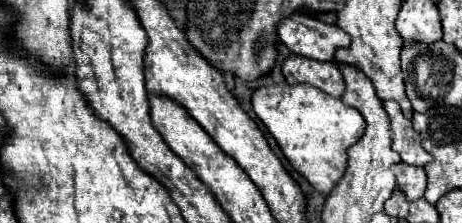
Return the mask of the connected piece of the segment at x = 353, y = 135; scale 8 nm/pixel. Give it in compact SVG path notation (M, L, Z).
M287 82L257 88L251 104L255 114L277 140L289 164L303 174L315 190L329 194L345 174L347 148L353 146L365 132L365 120L359 110L313 86Z

